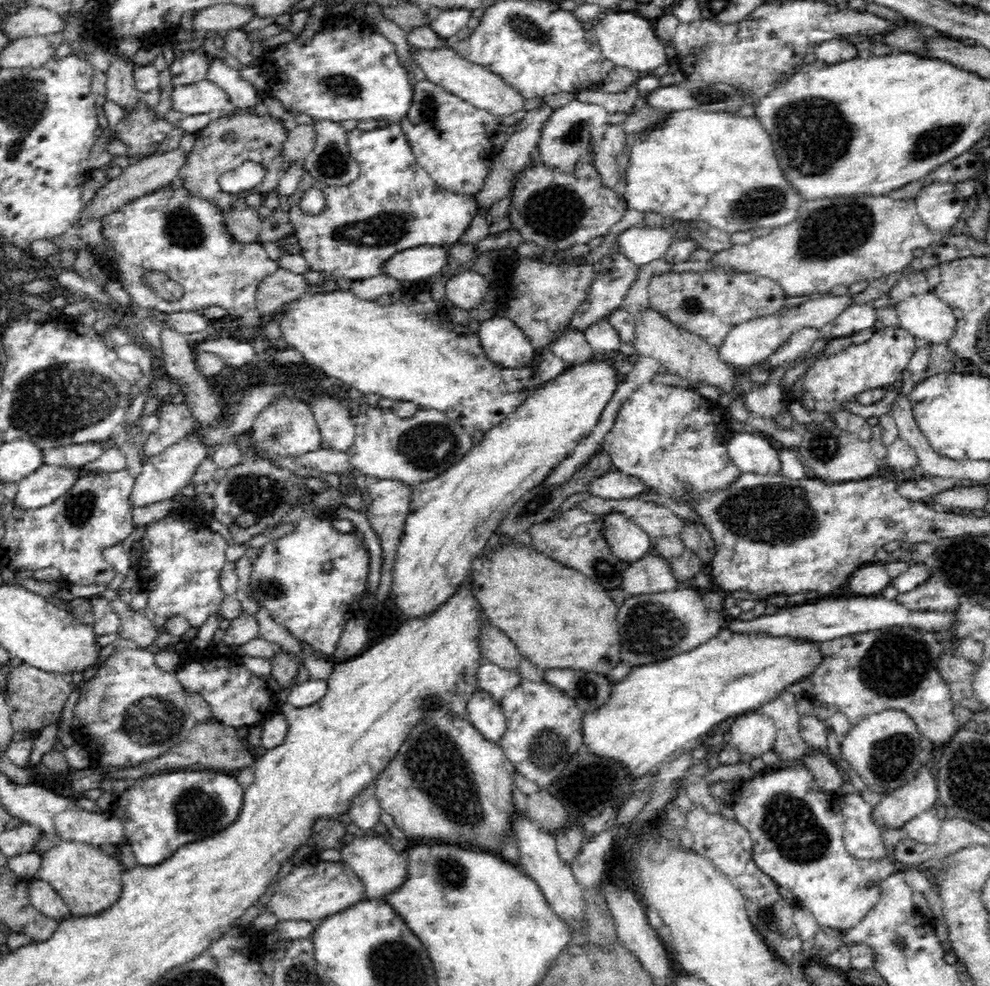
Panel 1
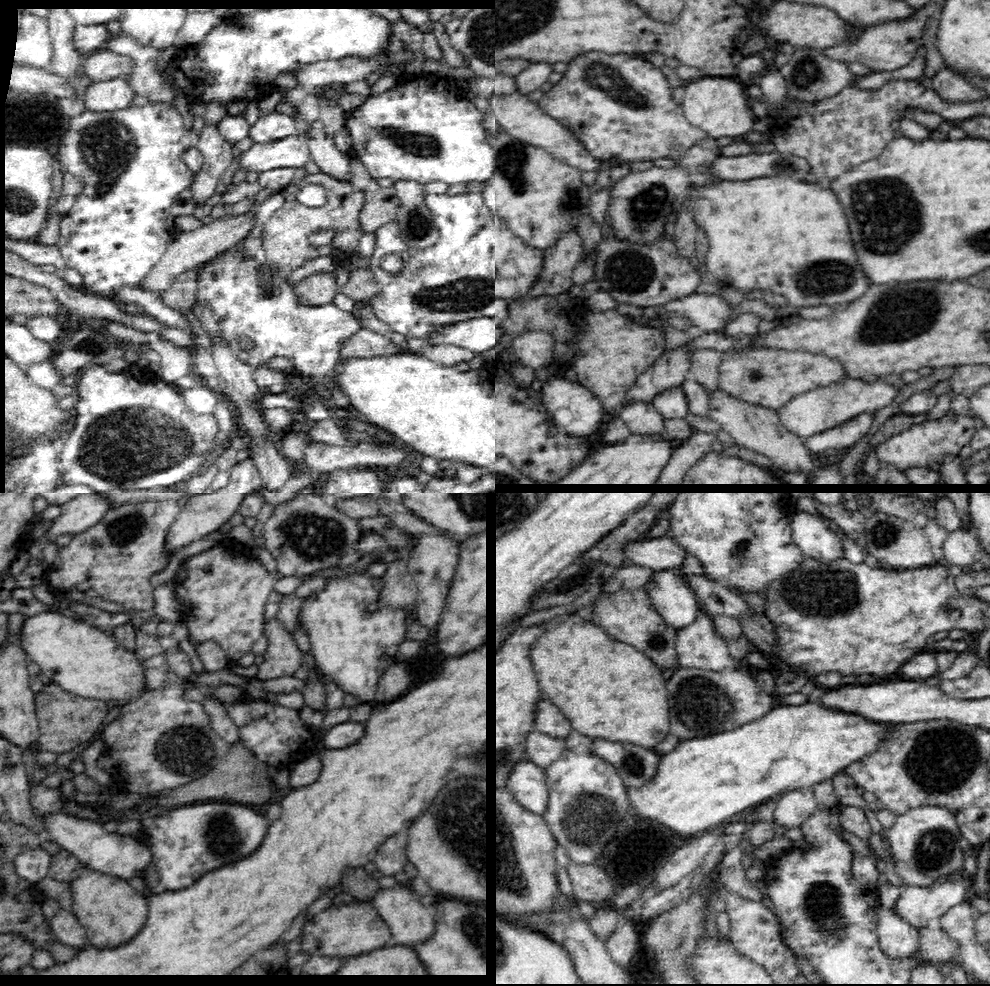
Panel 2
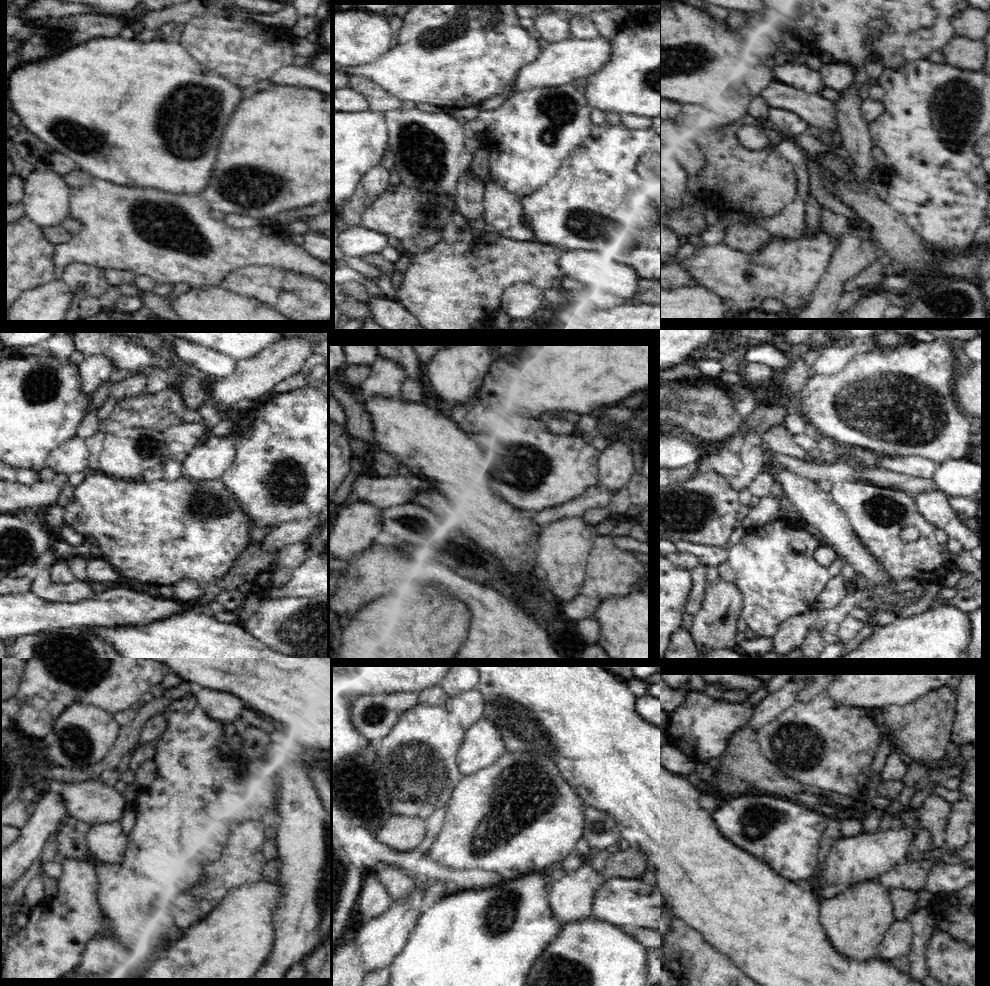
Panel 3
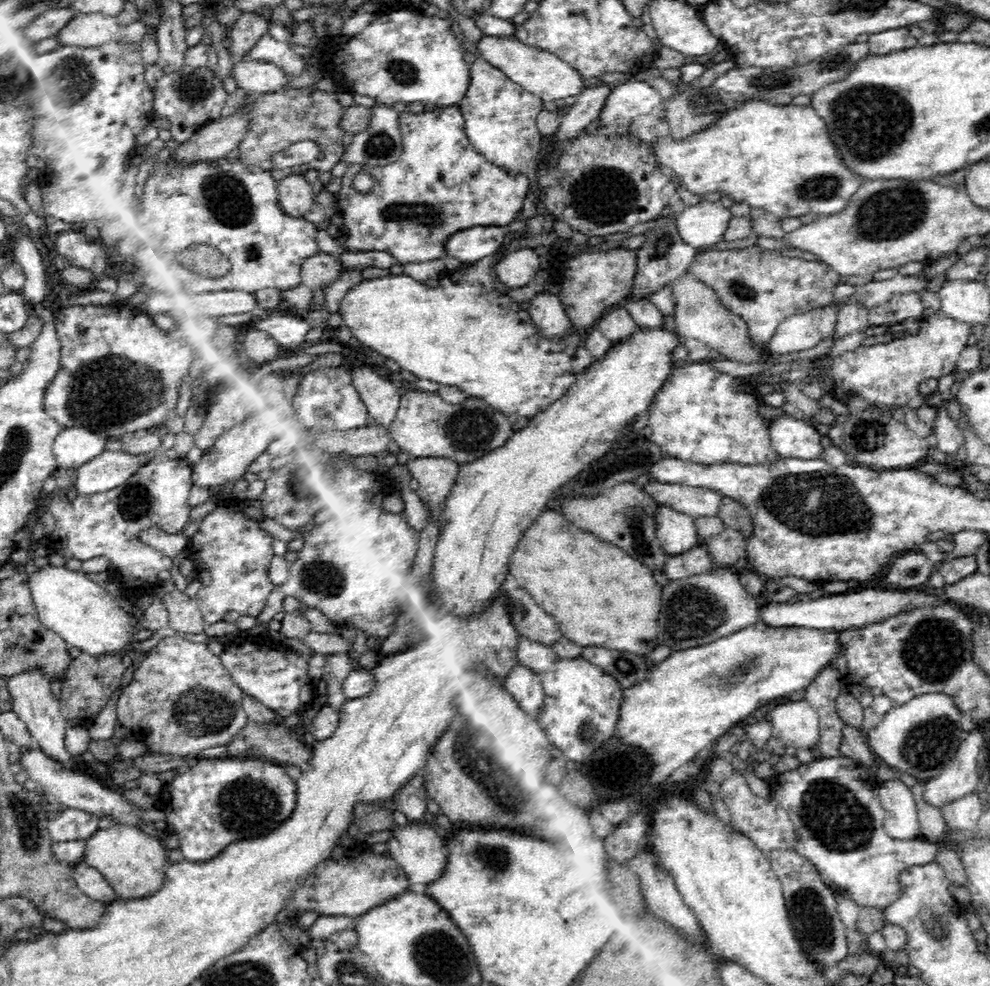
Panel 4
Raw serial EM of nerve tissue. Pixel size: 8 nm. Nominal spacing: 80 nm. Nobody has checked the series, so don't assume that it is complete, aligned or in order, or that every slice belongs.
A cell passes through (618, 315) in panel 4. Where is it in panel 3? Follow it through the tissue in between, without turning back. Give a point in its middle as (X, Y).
(384, 379)

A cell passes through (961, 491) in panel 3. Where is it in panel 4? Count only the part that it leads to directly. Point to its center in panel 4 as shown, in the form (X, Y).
(75, 447)

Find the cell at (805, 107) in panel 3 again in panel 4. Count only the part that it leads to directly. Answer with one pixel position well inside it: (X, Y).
(257, 77)

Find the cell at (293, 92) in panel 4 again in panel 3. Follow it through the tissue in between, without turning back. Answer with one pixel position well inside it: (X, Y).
(762, 183)

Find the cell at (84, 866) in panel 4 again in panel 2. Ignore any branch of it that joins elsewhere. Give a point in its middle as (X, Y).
(67, 928)

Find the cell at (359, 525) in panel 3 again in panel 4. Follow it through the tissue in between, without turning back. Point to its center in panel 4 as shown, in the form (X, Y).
(678, 533)

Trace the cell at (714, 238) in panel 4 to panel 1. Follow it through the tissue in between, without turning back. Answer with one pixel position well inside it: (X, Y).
(640, 245)

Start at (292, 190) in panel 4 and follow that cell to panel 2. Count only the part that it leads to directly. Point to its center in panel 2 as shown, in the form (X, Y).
(319, 289)

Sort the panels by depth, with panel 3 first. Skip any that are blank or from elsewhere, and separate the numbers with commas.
3, 2, 1, 4

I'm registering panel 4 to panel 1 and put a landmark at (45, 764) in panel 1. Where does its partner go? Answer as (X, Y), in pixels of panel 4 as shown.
(96, 753)

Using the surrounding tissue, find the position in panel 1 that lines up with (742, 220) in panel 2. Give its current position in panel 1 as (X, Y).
(664, 152)

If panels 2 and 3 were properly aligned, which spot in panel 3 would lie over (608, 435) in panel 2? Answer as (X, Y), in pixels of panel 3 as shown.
(422, 386)

